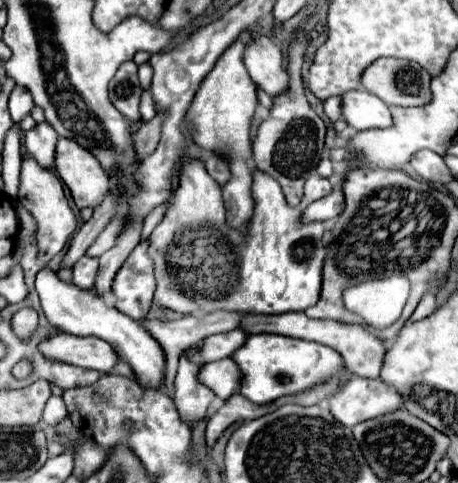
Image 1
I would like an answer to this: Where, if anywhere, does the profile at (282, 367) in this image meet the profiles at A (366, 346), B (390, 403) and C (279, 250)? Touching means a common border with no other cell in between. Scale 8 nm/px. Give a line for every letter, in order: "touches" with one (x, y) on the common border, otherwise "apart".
A: touches (308, 340)
B: touches (345, 383)
C: apart

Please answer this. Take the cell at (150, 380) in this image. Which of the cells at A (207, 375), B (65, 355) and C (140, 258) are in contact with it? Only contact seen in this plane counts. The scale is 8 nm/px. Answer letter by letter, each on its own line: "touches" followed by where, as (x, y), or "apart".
A: apart
B: touches (94, 337)
C: touches (124, 313)

